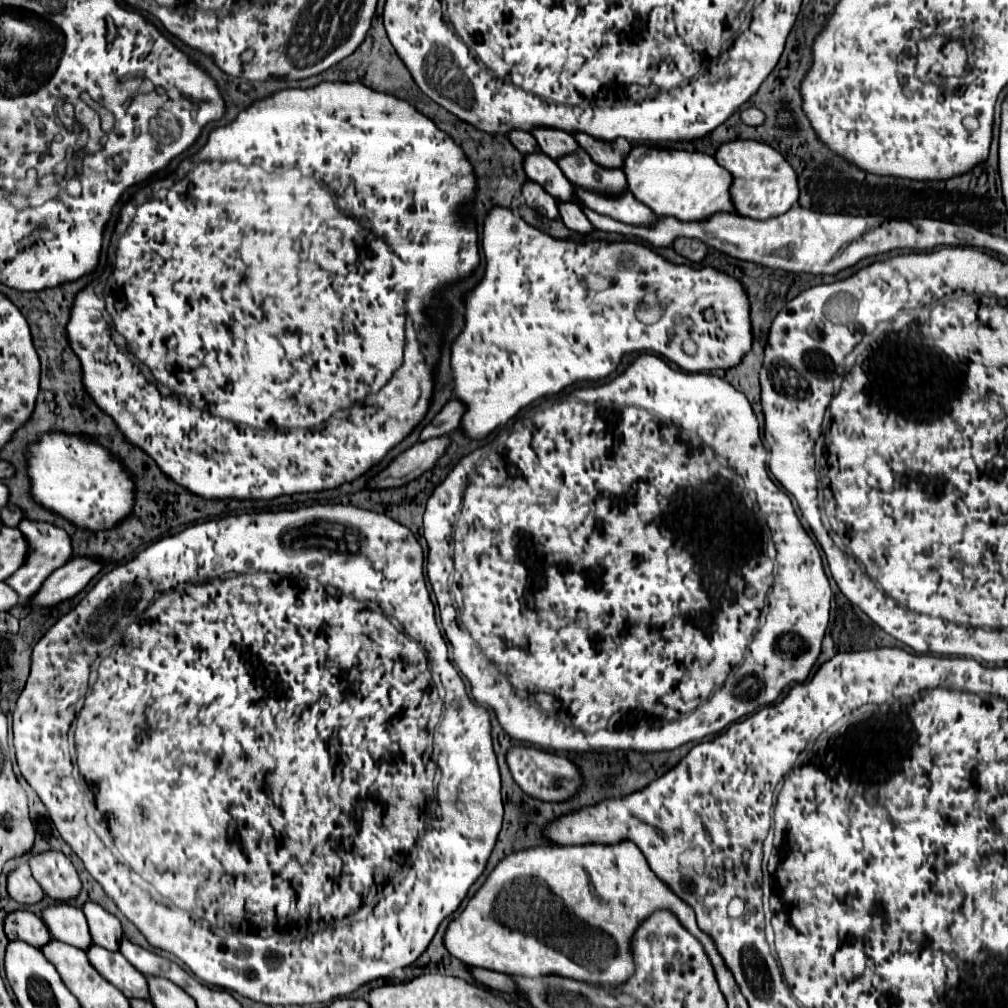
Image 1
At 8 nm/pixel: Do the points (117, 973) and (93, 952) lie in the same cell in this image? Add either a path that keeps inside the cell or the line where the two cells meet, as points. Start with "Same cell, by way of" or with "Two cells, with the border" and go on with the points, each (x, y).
Same cell, by way of (113, 976)

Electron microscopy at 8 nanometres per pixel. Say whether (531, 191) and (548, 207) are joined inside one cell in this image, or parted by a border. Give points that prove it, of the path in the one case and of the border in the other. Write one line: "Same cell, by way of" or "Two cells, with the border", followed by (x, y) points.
Same cell, by way of (543, 197)

